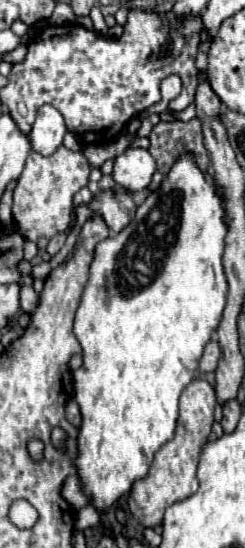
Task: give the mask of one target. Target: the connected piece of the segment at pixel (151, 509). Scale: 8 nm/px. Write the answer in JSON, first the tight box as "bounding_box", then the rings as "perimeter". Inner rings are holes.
{"bounding_box":[129,379,217,527],"perimeter":[[[193,379],[181,393],[179,399],[179,419],[175,437],[167,441],[157,453],[149,467],[147,477],[137,479],[129,493],[129,511],[131,515],[143,525],[143,527],[155,527],[163,521],[163,513],[167,507],[171,507],[177,501],[183,501],[185,497],[193,495],[199,487],[197,481],[197,461],[201,447],[207,443],[207,437],[211,433],[213,425],[213,409],[215,409],[217,397],[215,389],[205,379]]]}

